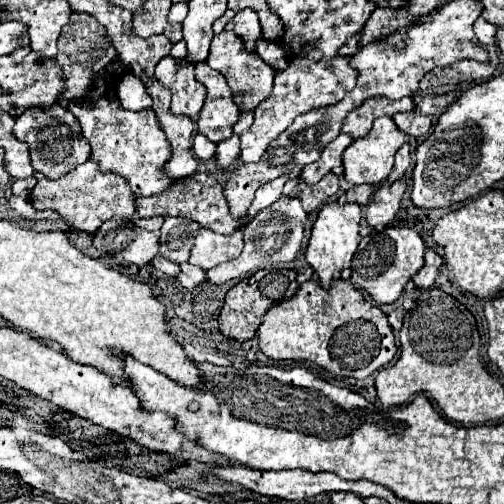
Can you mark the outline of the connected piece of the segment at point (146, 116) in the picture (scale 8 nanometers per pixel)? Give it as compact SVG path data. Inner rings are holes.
M115 58L103 72L97 74L89 98L91 106L79 106L77 102L71 102L69 108L79 118L83 136L91 144L91 160L95 160L103 172L115 172L125 176L135 196L153 196L173 184L173 180L169 180L163 170L171 156L171 146L165 132L161 132L161 124L157 124L153 110L129 112L117 100L115 84L117 72L121 74L121 66L121 60Z

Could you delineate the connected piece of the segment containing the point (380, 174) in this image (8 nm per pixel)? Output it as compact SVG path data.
M377 118L371 132L363 138L357 138L343 154L343 168L345 168L345 180L351 184L379 184L383 182L391 168L395 152L405 144L405 134L397 128L397 124L391 118Z

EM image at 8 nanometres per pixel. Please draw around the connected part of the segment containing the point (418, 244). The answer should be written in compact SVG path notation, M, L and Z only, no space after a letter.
M405 226L383 228L381 232L365 236L359 242L359 248L355 252L353 266L351 266L353 270L351 282L361 290L367 290L375 302L391 304L401 296L411 276L421 270L423 254L425 254L425 242L415 230Z

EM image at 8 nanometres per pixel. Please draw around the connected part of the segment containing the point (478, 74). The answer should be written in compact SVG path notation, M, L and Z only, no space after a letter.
M461 60L445 68L435 68L421 80L419 92L413 100L421 114L441 114L461 96L463 88L467 90L495 74L497 68L493 64L479 64L475 60Z

